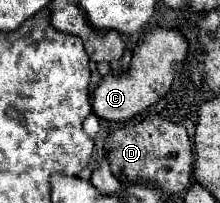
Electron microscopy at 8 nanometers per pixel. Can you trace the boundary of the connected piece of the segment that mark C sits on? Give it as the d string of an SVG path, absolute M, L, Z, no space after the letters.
M151 29L143 35L143 41L133 51L131 65L125 73L109 73L95 87L91 97L91 109L97 117L107 121L125 121L143 113L155 101L167 95L175 73L179 73L187 57L187 41L173 29Z

